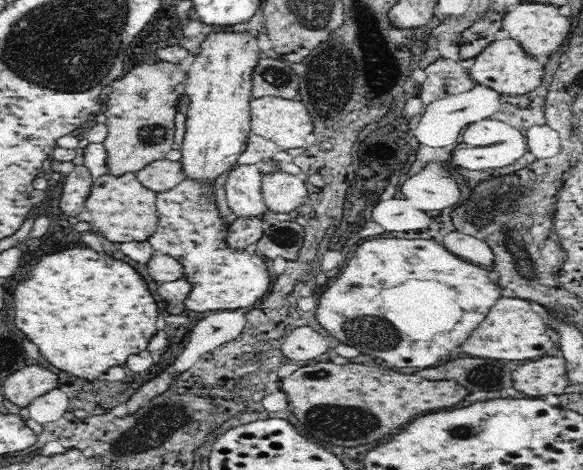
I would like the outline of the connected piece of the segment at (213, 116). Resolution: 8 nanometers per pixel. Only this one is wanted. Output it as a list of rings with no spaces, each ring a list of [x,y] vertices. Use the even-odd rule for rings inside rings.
[[[211,32],[200,43],[200,51],[187,73],[186,95],[191,103],[186,111],[185,137],[181,143],[182,170],[185,177],[213,181],[237,163],[247,147],[251,132],[250,103],[253,69],[259,63],[257,37],[251,32]]]

